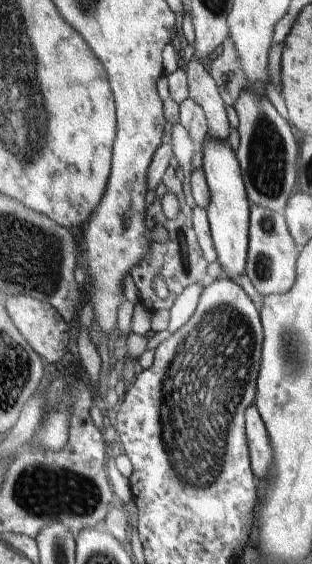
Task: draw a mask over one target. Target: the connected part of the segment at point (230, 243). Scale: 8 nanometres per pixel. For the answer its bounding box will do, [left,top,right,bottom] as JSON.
[197,135,249,283]

